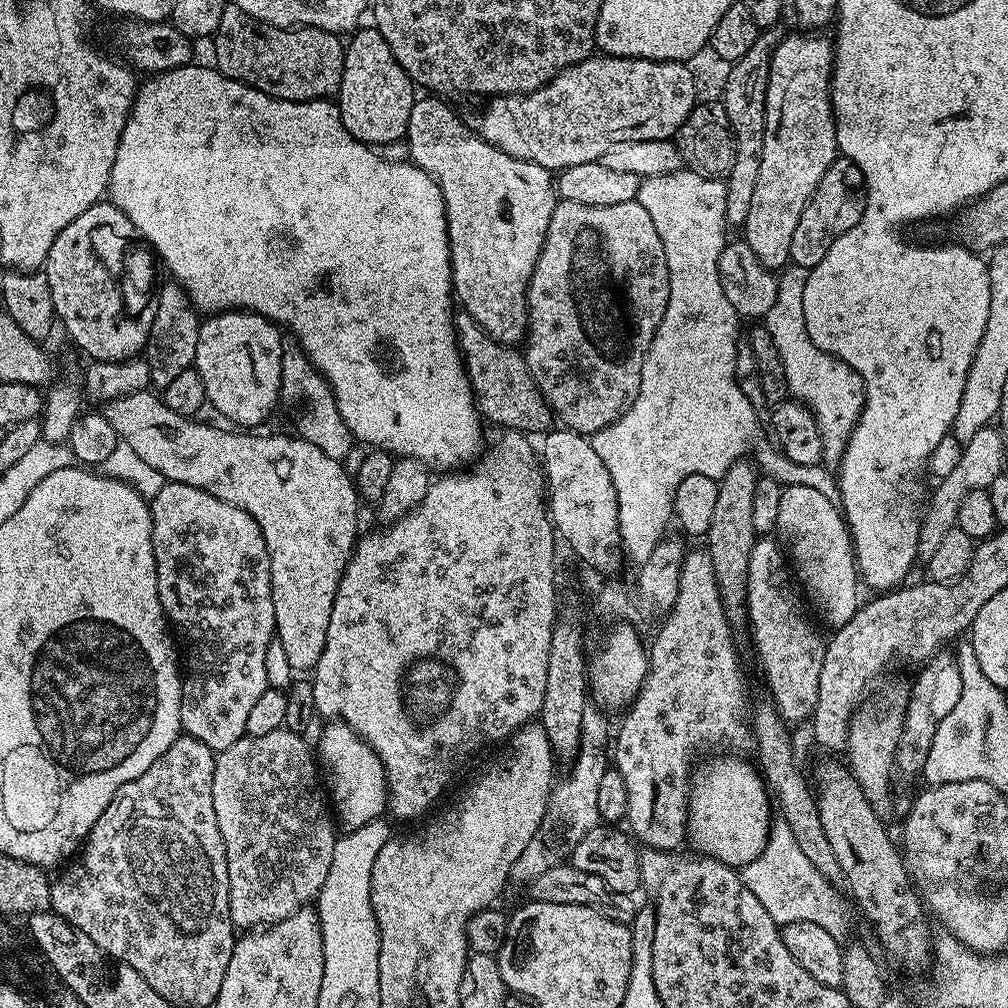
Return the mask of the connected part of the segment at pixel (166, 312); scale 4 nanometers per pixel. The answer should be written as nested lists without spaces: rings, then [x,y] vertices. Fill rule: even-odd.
[[[175,282],[167,283],[161,283],[156,293],[158,310],[154,310],[154,326],[150,326],[148,343],[142,353],[143,359],[150,366],[152,384],[160,390],[170,386],[170,382],[174,382],[174,378],[178,378],[182,370],[195,365],[198,334],[202,323],[197,309],[192,307],[192,301],[184,289]]]

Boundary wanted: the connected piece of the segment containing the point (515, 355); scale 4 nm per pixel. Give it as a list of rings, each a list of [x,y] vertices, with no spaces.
[[[466,311],[455,313],[456,343],[468,371],[468,380],[472,383],[472,395],[476,398],[476,406],[485,421],[493,420],[504,430],[533,434],[544,434],[553,427],[552,408],[542,398],[528,373],[523,355],[515,347],[499,344],[492,340],[478,322]]]

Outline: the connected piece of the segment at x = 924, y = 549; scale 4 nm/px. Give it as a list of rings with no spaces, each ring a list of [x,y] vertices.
[[[996,426],[978,430],[978,434],[963,441],[958,466],[948,468],[945,476],[940,480],[940,485],[933,492],[931,489],[930,501],[927,503],[926,513],[920,522],[920,538],[916,555],[921,561],[927,562],[930,558],[934,558],[934,550],[938,550],[942,538],[946,538],[949,530],[956,527],[958,506],[962,506],[966,494],[970,494],[974,490],[991,489],[1005,468],[1004,436],[996,429]]]

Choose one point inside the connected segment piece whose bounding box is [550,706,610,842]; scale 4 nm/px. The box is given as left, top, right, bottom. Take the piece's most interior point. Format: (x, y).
(574, 802)

